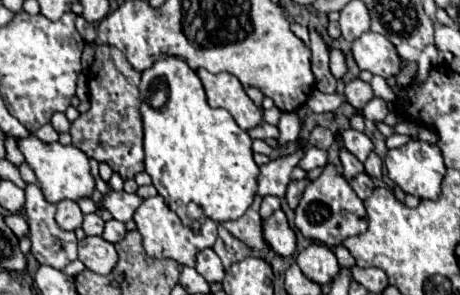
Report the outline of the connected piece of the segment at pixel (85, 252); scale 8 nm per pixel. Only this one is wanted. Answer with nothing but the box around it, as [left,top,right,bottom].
[78,236,118,276]

